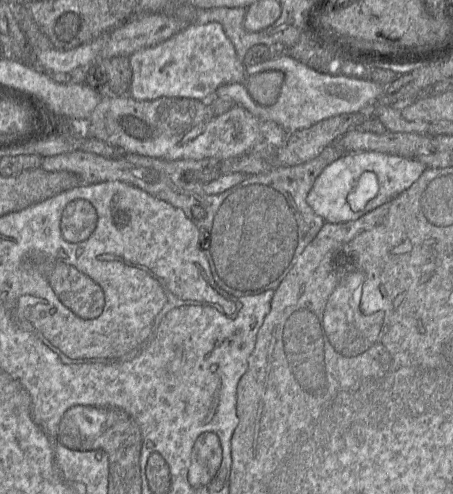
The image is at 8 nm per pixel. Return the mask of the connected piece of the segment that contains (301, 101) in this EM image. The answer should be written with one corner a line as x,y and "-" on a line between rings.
284,54
245,66
241,82
220,86
214,96
230,99
260,121
275,122
290,134
334,116
354,113
361,113
365,118
378,118
389,132
426,133
426,127
432,122
407,122
400,112
402,106
378,104
385,87
367,79
318,71

